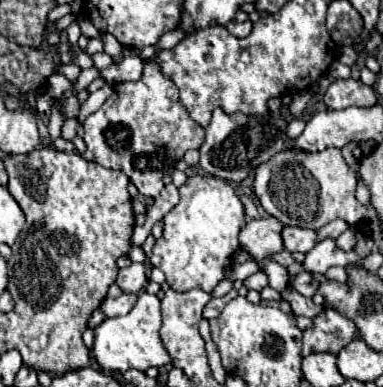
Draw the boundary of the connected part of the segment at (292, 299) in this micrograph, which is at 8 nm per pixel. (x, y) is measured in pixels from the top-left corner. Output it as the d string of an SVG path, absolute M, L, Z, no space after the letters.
M284 290L282 298L286 298L292 306L292 312L296 316L306 316L306 318L316 318L322 312L322 306L316 306L310 298L304 298L296 290Z

